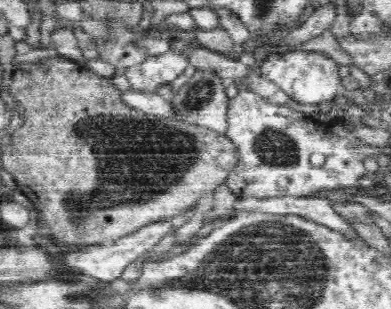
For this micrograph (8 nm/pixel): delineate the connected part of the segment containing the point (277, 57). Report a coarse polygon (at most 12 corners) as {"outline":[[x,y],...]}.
{"outline":[[316,51],[267,55],[258,75],[297,102],[333,100],[339,64]]}

